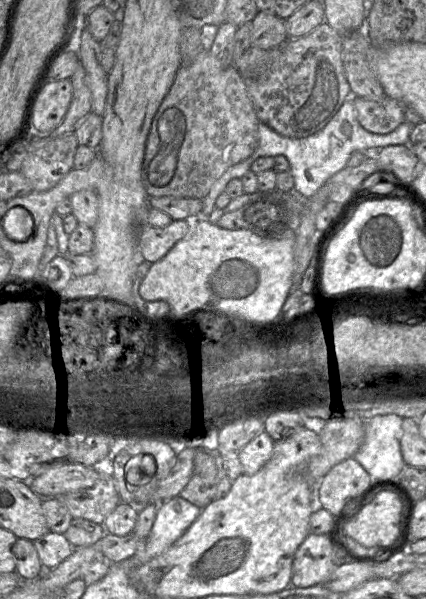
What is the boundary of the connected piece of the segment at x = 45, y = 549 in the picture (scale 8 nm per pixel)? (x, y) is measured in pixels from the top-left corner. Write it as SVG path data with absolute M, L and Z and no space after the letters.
M49 531L33 541L44 570L52 570L66 560L76 549L65 534Z

